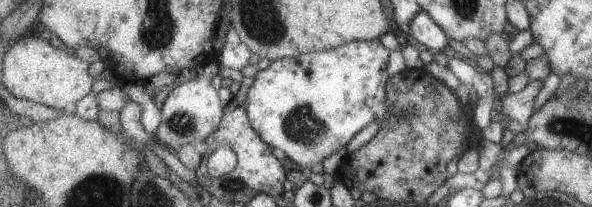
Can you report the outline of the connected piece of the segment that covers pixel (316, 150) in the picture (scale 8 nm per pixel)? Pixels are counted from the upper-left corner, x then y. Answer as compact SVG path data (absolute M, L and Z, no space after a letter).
M379 39L352 41L345 45L295 58L272 61L256 75L248 95L248 115L259 135L272 148L281 149L297 166L310 168L335 153L373 121L391 117L387 101L387 60L391 51Z

